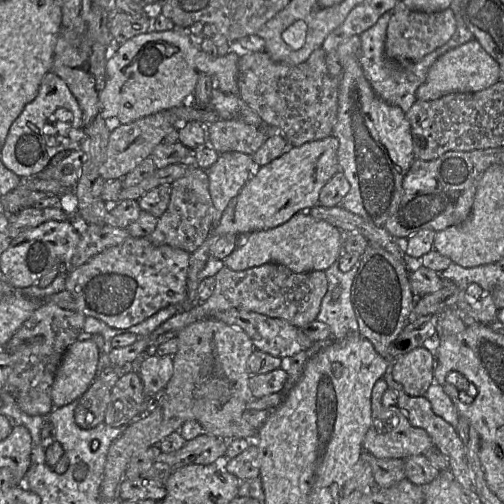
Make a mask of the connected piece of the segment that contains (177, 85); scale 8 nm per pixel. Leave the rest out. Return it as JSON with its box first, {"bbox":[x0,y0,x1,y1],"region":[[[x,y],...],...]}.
{"bbox":[101,27,239,125],"region":[[[174,27],[172,30],[155,32],[153,30],[139,34],[120,46],[112,49],[106,62],[106,84],[101,94],[101,116],[104,120],[113,120],[121,125],[130,124],[139,119],[167,111],[177,106],[187,105],[193,96],[200,74],[207,74],[212,79],[212,89],[225,94],[238,95],[239,56],[230,51],[224,56],[211,56],[203,52],[188,28]]]}

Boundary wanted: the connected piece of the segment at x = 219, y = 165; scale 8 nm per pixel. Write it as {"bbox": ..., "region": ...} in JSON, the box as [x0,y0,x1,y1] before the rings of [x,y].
{"bbox":[207,152,260,227],"region":[[[240,152],[220,154],[217,161],[207,170],[209,193],[216,210],[214,227],[230,201],[236,197],[251,176],[260,166],[256,165],[252,156]]]}

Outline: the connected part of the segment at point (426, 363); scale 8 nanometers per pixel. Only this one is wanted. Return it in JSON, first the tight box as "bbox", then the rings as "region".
{"bbox":[392,343,434,396],"region":[[[432,343],[430,346],[420,346],[409,353],[403,354],[394,360],[392,377],[403,386],[404,391],[410,396],[424,396],[431,383],[434,381],[434,356]]]}

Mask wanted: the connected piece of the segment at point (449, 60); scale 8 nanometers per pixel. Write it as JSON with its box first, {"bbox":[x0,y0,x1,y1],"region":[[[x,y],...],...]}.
{"bbox":[416,39,499,101],"region":[[[476,39],[440,56],[430,67],[425,82],[416,91],[416,100],[430,101],[452,93],[474,93],[484,90],[499,80],[498,63]]]}

